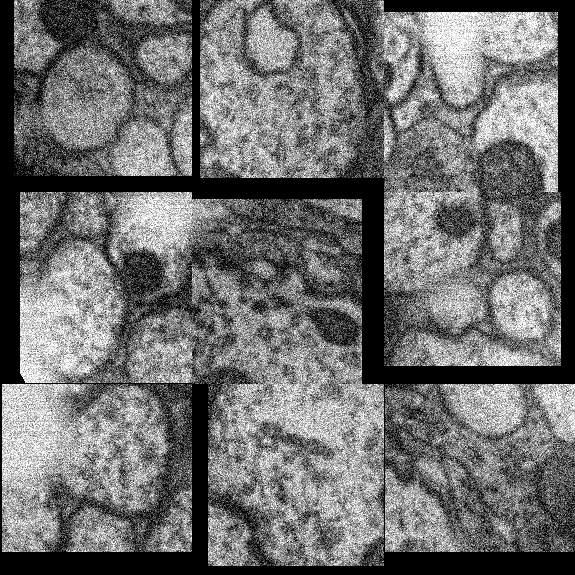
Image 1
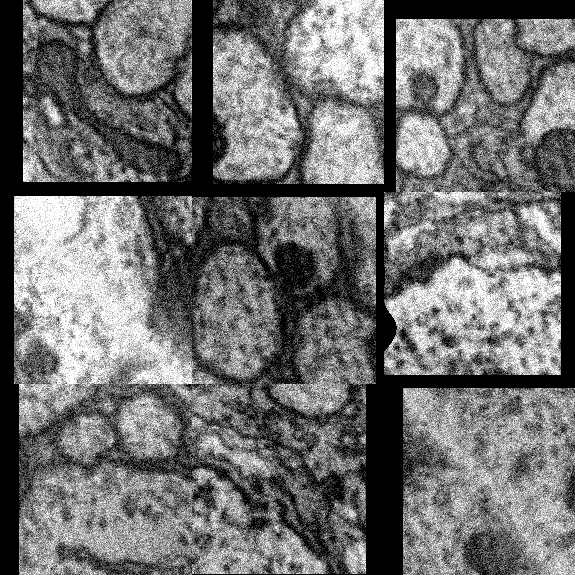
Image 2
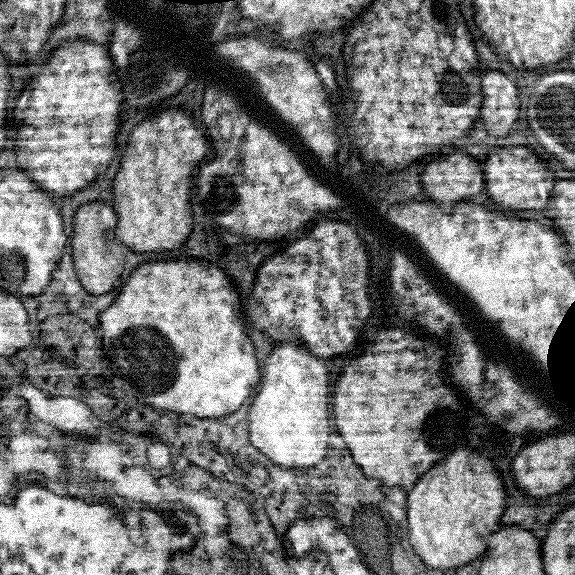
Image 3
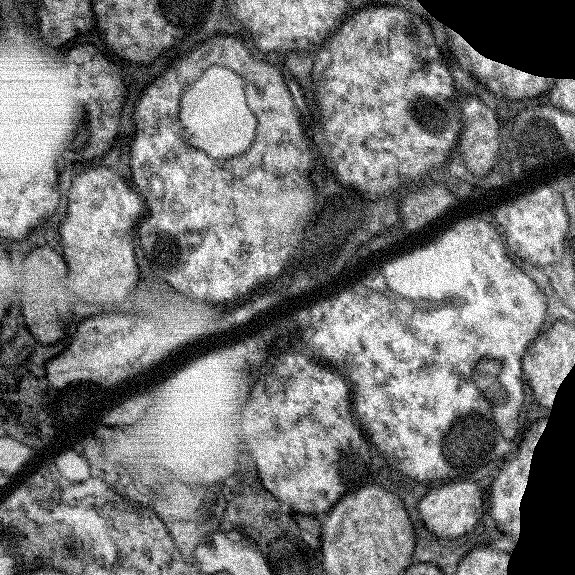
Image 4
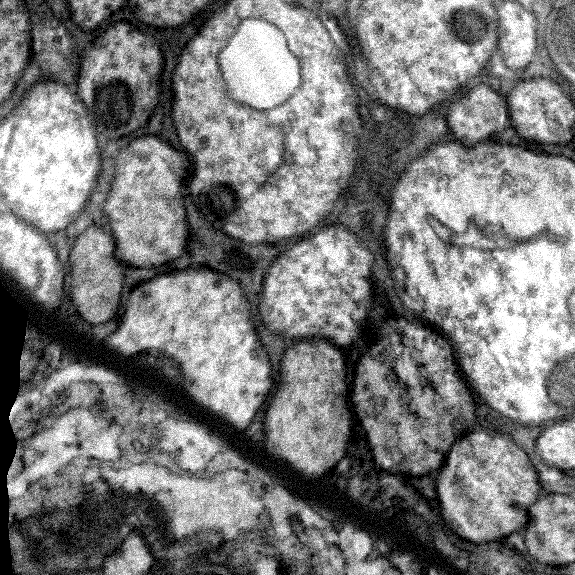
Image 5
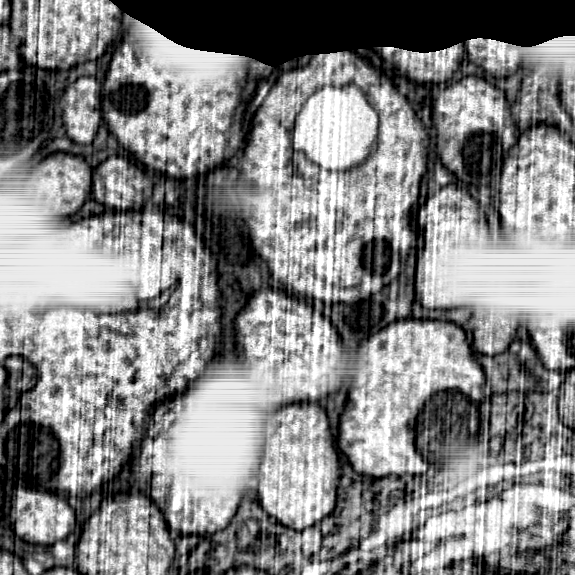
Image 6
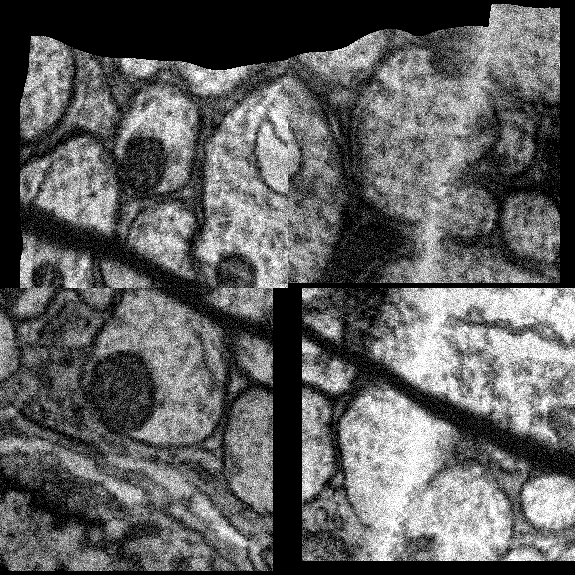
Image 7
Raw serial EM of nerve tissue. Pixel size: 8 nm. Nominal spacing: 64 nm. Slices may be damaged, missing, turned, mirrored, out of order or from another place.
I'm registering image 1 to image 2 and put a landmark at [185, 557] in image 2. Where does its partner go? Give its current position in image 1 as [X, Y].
[377, 447]

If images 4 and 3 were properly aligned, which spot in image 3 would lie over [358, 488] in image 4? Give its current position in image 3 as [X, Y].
[446, 452]

